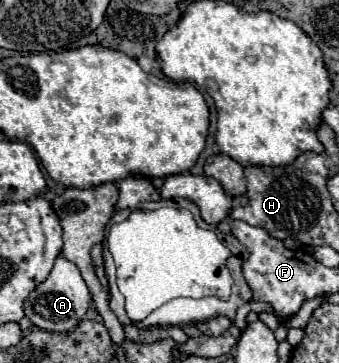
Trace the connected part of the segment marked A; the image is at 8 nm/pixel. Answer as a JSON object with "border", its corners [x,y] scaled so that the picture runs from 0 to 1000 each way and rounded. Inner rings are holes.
{"border":[[[171,705],[147,760],[124,782],[112,782],[88,804],[88,815],[71,826],[71,871],[100,898],[112,898],[124,909],[142,909],[142,915],[206,915],[254,871],[260,843],[265,843],[265,804],[260,804],[260,788],[254,788],[248,766],[242,766],[236,744],[206,716]]]}

